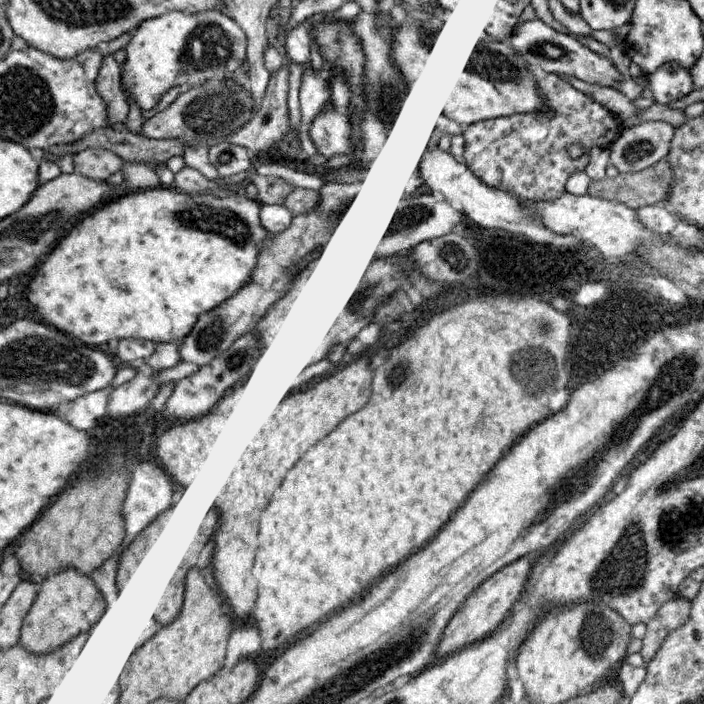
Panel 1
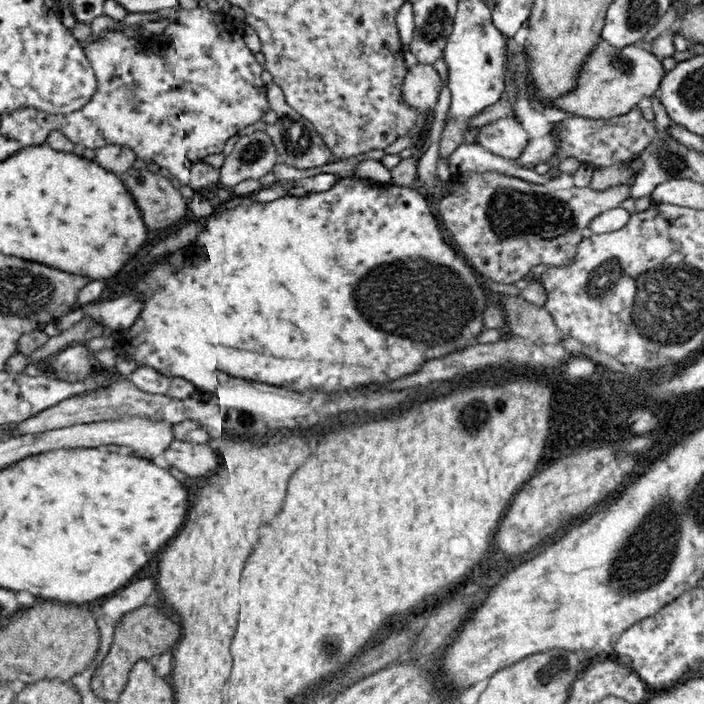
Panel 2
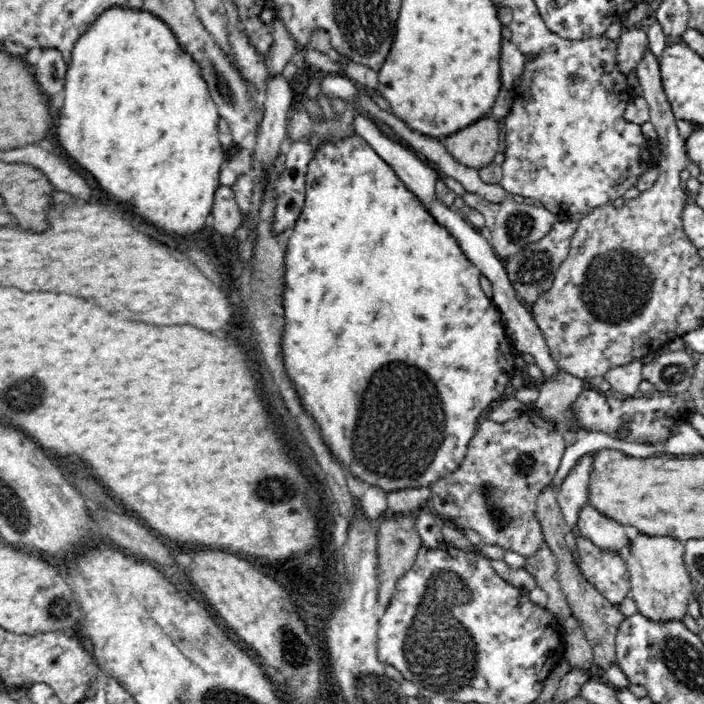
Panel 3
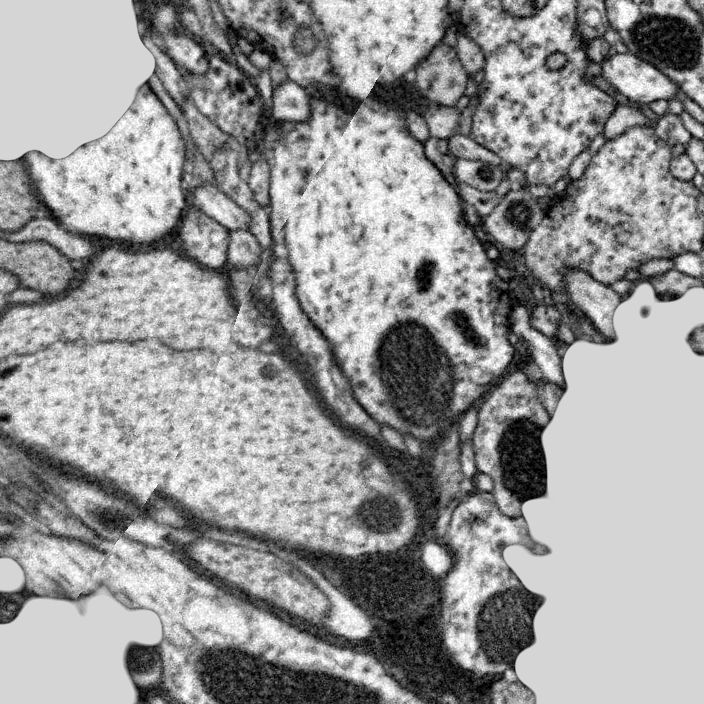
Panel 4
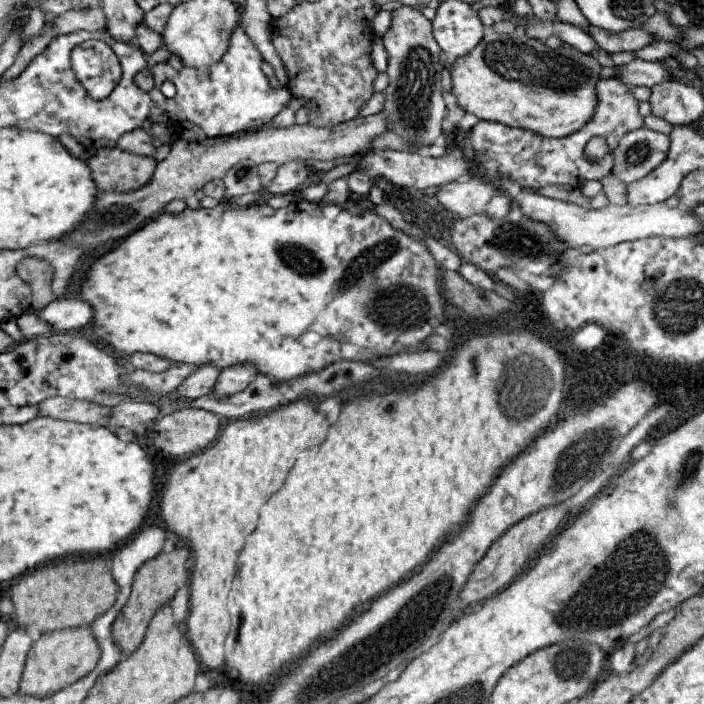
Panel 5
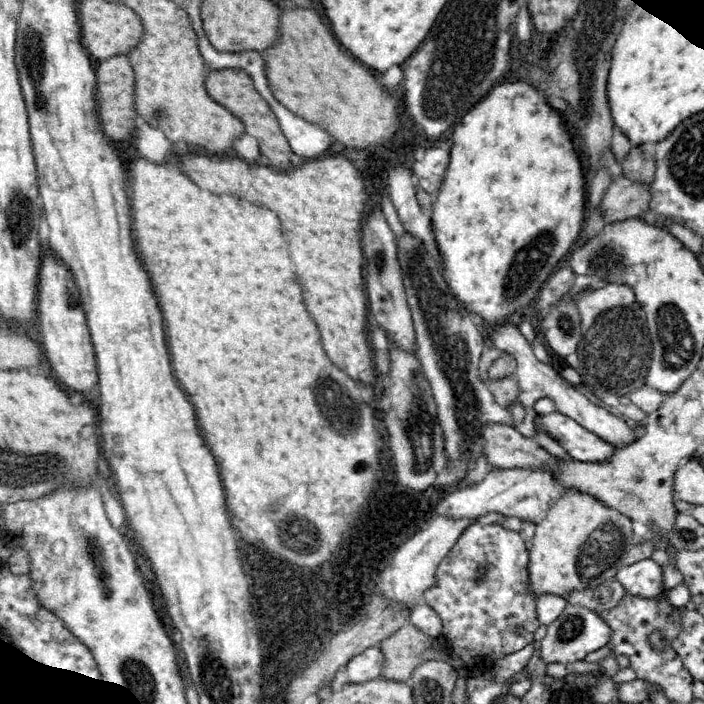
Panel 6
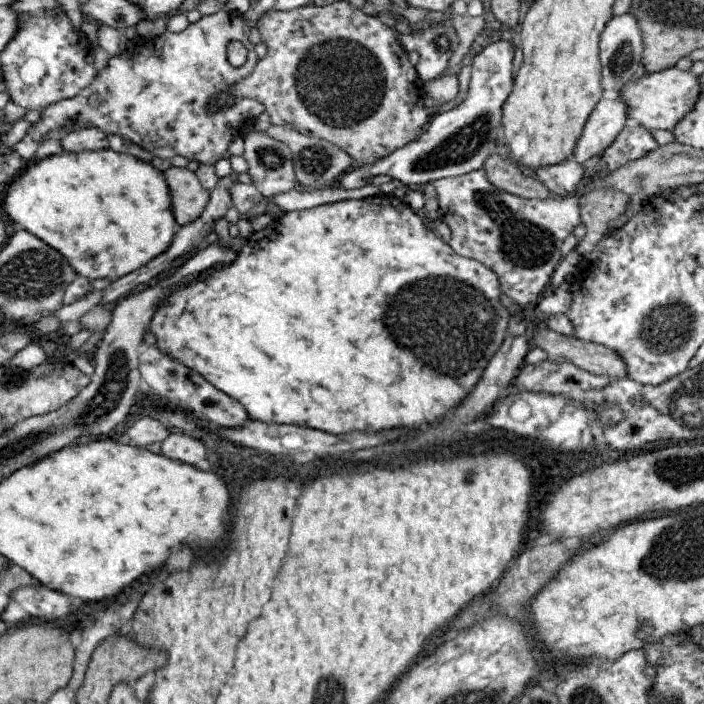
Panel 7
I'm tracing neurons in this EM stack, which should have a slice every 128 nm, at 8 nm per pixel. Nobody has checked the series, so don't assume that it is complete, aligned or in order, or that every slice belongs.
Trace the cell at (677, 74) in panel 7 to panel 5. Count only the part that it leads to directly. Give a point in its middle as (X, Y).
(512, 80)

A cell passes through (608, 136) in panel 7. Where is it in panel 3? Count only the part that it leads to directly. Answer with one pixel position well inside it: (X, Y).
(613, 538)

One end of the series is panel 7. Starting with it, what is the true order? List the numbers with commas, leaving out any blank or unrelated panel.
7, 3, 2, 4, 5, 1, 6

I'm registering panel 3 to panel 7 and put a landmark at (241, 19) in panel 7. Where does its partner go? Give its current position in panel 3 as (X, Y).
(656, 177)

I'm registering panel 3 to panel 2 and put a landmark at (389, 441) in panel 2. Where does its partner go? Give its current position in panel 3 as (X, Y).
(259, 410)

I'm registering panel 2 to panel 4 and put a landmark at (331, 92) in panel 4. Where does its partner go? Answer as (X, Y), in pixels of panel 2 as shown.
(96, 280)

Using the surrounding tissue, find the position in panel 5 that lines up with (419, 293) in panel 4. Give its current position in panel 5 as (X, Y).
(329, 278)

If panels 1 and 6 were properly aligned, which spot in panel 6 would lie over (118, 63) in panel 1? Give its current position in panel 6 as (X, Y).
(698, 270)

